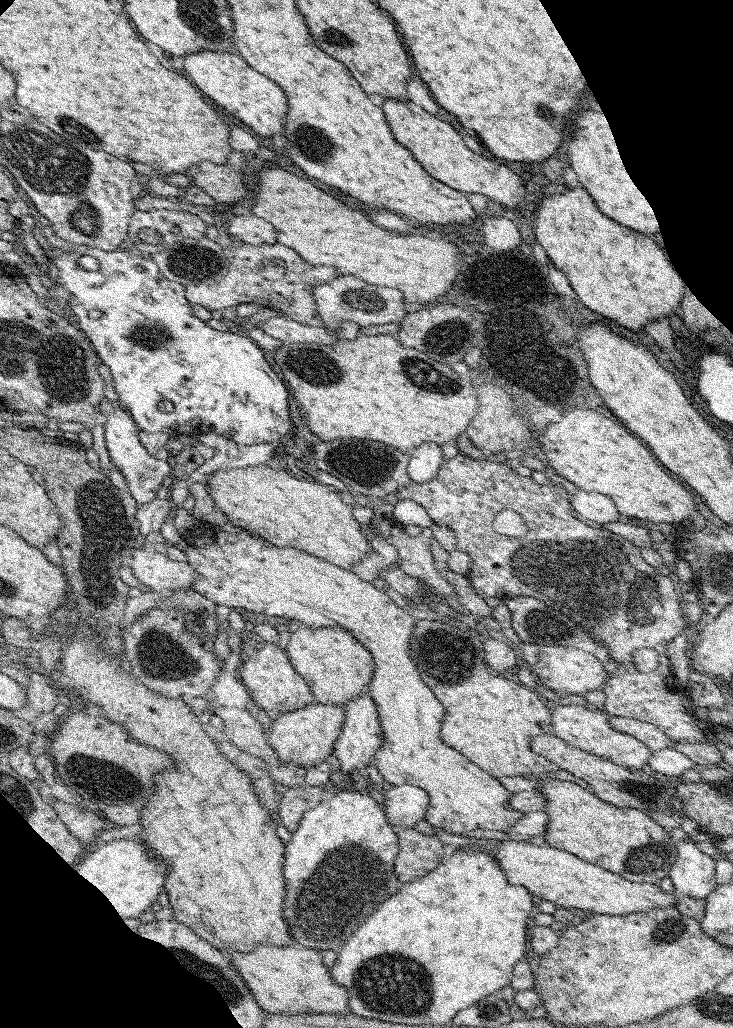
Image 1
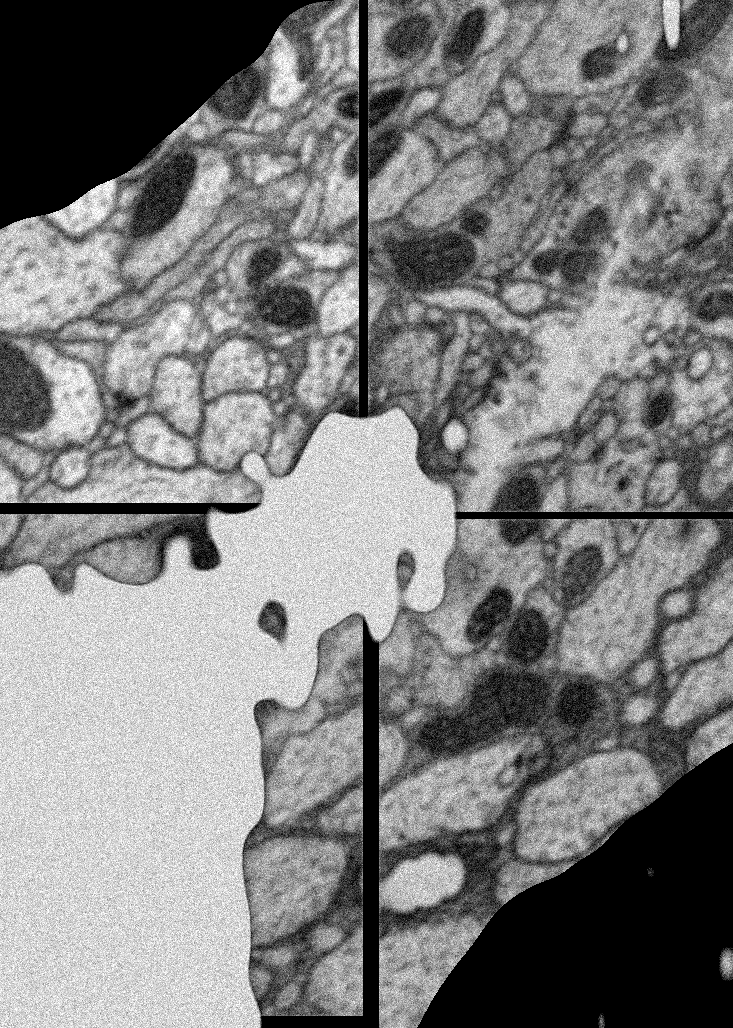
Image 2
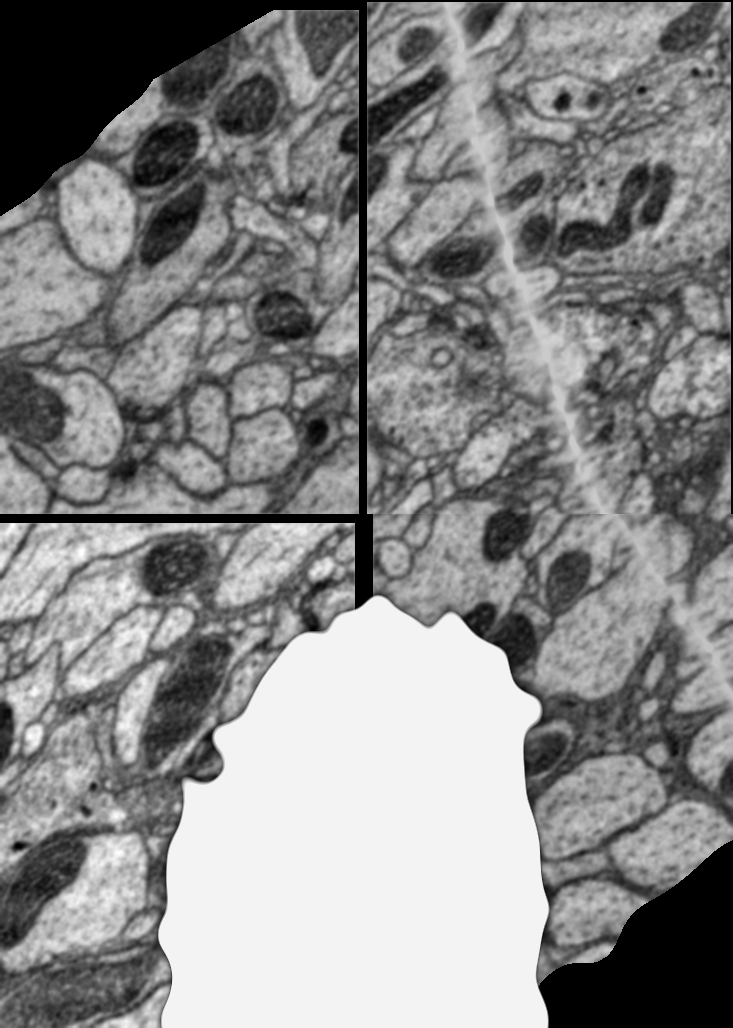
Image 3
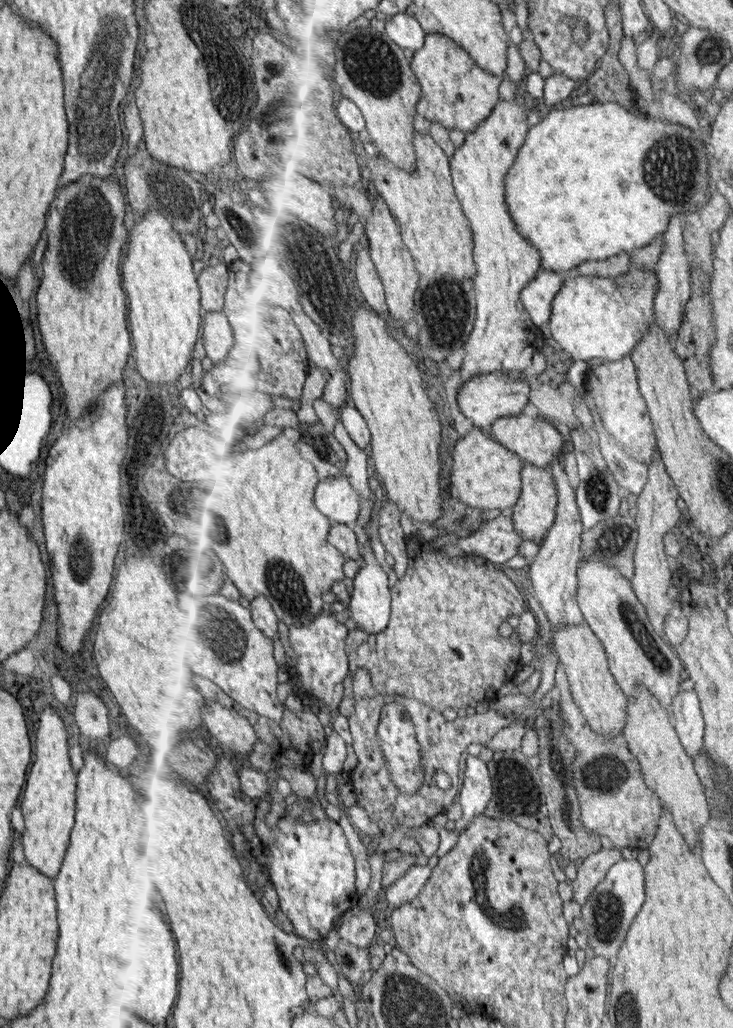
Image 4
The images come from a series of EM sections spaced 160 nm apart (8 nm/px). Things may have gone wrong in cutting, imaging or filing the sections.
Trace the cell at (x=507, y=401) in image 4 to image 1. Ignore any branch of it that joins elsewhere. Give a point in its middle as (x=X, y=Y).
(x=360, y=736)

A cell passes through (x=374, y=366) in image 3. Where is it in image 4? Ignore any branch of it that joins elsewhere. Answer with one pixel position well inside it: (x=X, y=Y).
(x=443, y=647)

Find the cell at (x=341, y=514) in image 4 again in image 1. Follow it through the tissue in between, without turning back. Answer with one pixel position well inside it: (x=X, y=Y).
(x=423, y=463)

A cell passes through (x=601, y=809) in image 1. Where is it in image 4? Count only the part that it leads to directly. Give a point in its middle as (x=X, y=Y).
(x=455, y=92)

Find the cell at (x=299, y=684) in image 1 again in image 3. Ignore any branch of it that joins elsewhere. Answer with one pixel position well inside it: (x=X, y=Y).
(x=257, y=386)

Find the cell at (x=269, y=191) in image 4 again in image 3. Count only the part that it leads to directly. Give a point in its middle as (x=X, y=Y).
(x=134, y=702)

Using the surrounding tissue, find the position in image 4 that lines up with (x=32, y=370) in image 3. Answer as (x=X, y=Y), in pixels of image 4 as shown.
(x=674, y=299)

